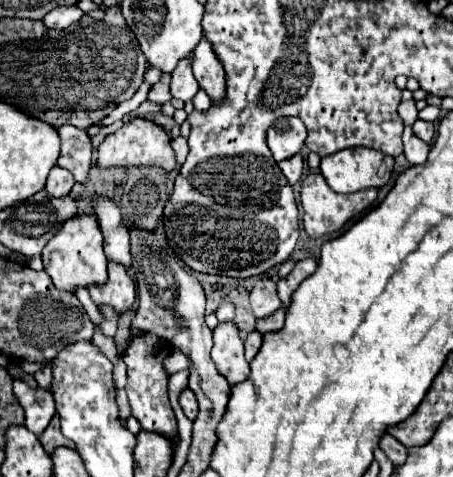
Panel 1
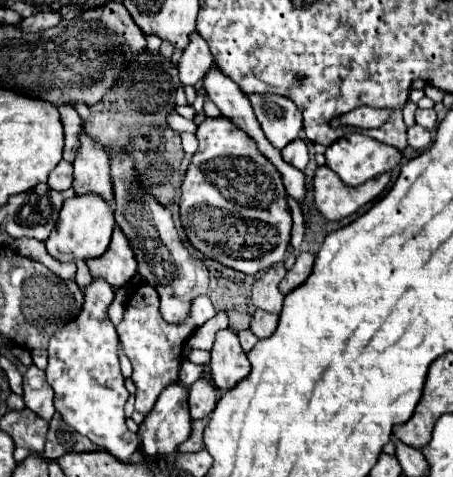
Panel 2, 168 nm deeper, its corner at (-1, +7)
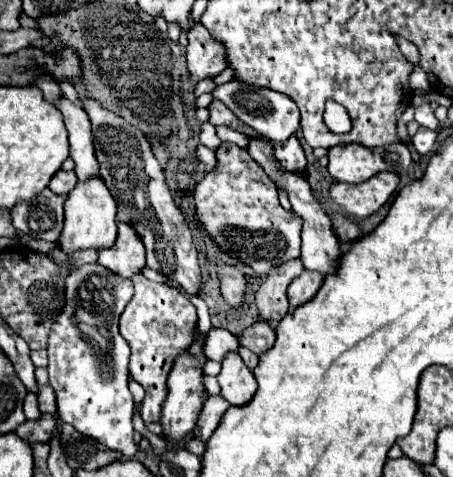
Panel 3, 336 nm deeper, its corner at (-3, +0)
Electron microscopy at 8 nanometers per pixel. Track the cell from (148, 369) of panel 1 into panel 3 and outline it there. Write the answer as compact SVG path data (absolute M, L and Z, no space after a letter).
M136 274L132 282L134 282L134 296L120 316L120 334L132 348L130 376L146 390L140 412L144 424L150 424L160 420L160 406L166 398L168 372L176 356L188 350L188 346L194 342L198 314L196 306L174 288L150 282L142 274Z

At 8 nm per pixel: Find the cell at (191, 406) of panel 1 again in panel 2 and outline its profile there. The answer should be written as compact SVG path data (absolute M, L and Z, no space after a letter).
M206 379L196 381L190 387L190 397L188 397L192 419L208 417L214 411L218 399L220 399L220 393L218 393L218 389L212 383L208 383Z

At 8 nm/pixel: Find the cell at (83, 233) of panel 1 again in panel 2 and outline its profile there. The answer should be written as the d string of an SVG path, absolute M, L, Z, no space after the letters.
M96 193L76 195L64 201L58 225L50 233L46 249L58 261L74 261L74 259L88 261L92 257L100 257L108 249L112 229L114 229L114 213L112 207L102 197L98 197Z

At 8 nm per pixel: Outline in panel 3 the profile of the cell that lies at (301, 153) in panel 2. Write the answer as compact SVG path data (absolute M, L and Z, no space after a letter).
M290 136L290 138L292 140L284 144L276 144L276 158L288 172L300 172L306 168L306 156L298 138L296 136Z

